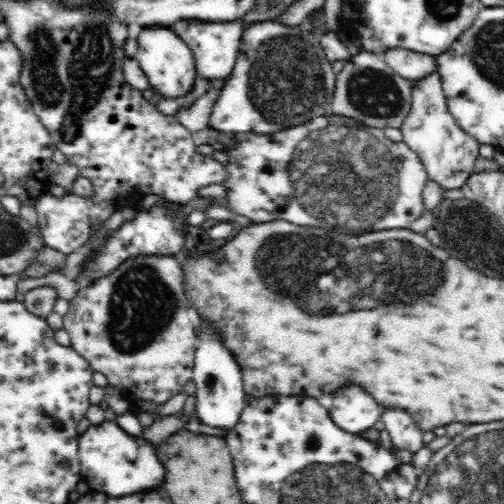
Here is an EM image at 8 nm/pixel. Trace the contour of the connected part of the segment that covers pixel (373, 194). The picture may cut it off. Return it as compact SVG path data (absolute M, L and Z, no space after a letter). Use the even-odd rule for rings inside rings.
M332 113L272 134L252 132L230 134L230 137L236 146L228 150L229 163L224 165L228 180L222 185L227 190L229 208L252 223L288 221L300 226L328 226L328 230L340 226L348 234L360 234L360 230L408 229L425 210L423 188L428 174L419 155L404 141L390 141L383 129L372 129L354 118Z

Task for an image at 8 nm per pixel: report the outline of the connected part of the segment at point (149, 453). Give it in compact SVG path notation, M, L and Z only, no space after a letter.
M104 420L102 424L90 426L84 433L79 435L79 461L81 475L83 476L84 488L92 486L100 492L106 492L110 496L128 496L136 492L144 492L153 488L162 488L165 477L163 462L160 462L154 446L142 435L132 436L118 426L117 421Z

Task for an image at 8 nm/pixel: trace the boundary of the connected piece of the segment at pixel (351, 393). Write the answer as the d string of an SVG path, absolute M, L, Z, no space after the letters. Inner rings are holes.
M358 386L340 388L334 394L334 402L329 409L331 419L342 430L359 436L372 428L382 414L382 408Z

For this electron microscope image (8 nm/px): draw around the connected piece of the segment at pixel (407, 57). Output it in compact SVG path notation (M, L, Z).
M398 47L384 49L378 55L396 74L408 80L420 80L437 70L436 57L431 54Z

